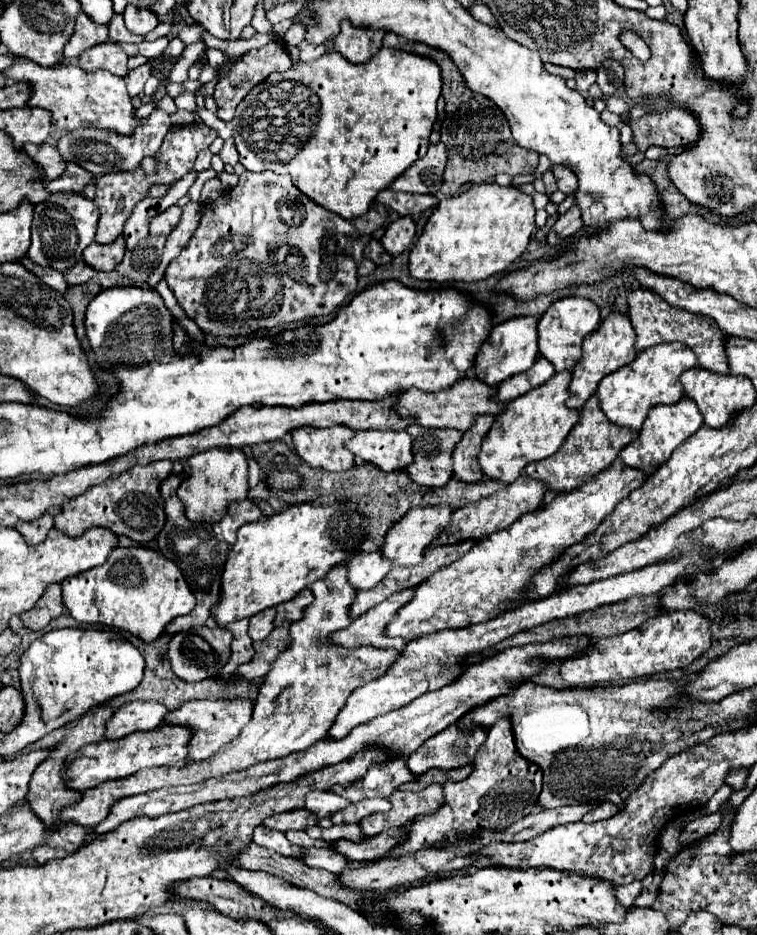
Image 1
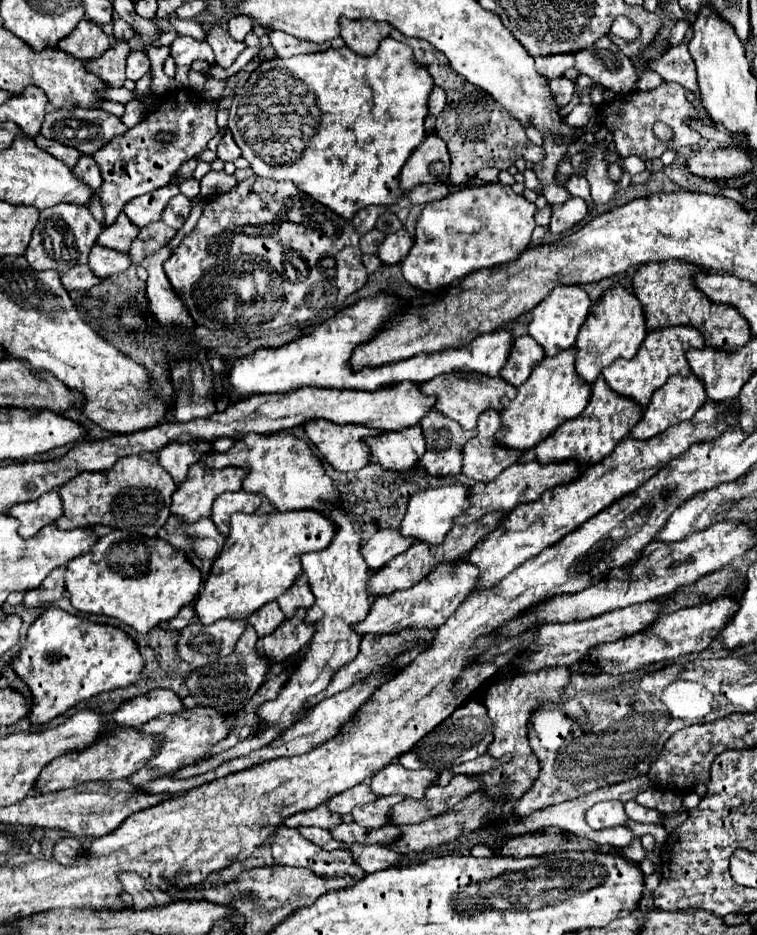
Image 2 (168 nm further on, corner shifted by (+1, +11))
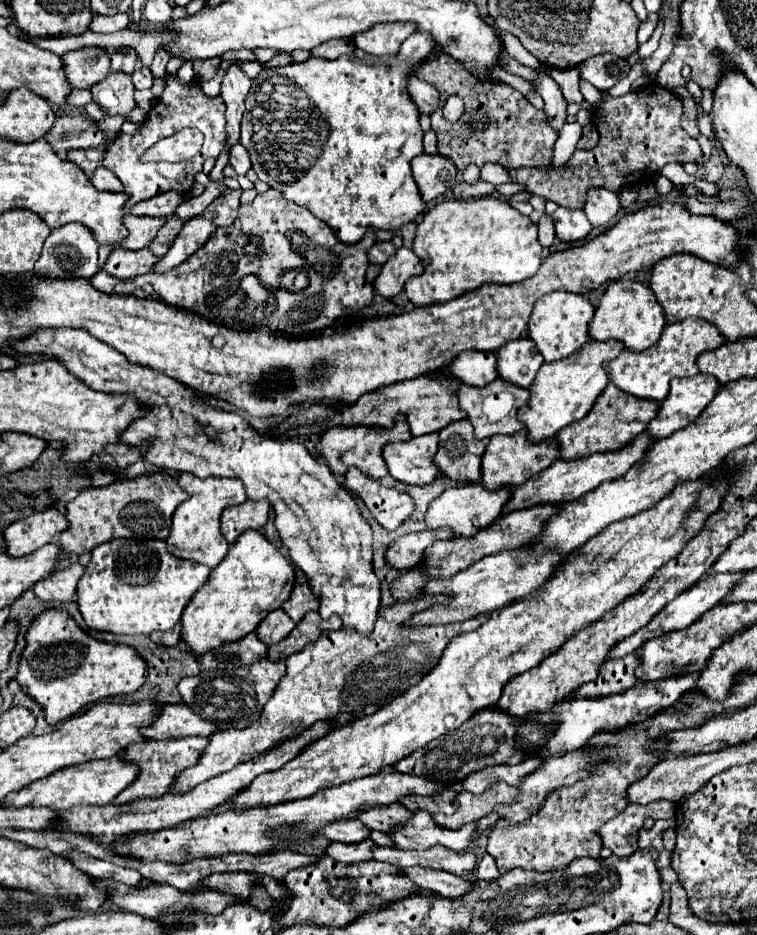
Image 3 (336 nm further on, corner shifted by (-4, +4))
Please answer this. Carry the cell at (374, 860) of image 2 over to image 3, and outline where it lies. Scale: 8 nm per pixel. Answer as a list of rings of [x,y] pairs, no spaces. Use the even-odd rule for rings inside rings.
[[[412,867],[404,869],[408,879],[412,879],[418,887],[430,889],[434,893],[442,893],[442,897],[462,897],[464,891],[470,891],[470,881],[464,881],[462,877],[444,873],[444,871],[434,871],[434,869],[422,869],[422,867]]]

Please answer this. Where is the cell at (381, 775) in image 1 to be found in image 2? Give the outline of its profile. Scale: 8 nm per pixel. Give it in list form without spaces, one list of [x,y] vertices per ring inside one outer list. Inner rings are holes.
[[[389,764],[385,770],[371,778],[371,790],[375,796],[401,794],[411,798],[423,798],[423,792],[435,782],[437,772],[429,768],[407,770],[401,764]]]

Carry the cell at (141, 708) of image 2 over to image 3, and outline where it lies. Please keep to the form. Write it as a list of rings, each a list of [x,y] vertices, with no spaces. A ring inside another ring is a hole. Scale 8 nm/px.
[[[164,705],[154,725],[144,727],[146,739],[180,739],[180,737],[210,737],[218,731],[214,723],[200,719],[186,705]]]

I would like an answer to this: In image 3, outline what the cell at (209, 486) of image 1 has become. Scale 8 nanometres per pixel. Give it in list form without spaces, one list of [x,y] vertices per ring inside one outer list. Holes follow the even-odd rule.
[[[182,473],[178,477],[178,485],[190,497],[188,497],[188,501],[182,503],[182,507],[178,507],[174,511],[170,537],[166,539],[168,551],[180,559],[192,559],[192,561],[204,563],[208,567],[216,567],[230,549],[230,545],[226,543],[226,539],[220,533],[220,515],[228,505],[238,505],[248,499],[244,485],[238,479],[226,479],[226,477],[200,479],[190,473]]]

